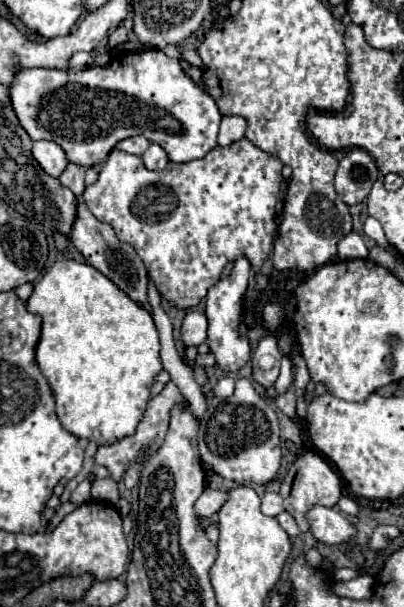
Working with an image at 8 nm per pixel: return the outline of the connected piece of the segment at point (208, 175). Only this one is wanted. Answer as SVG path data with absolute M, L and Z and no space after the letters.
M246 136L230 146L216 146L204 158L176 164L170 162L164 170L152 172L142 164L140 156L126 154L118 148L106 158L98 180L86 186L84 202L92 214L112 224L120 240L132 244L154 278L158 292L178 308L194 308L206 296L208 288L220 280L226 264L246 258L250 266L260 268L272 250L276 232L276 200L282 182L282 162L278 156L256 148Z

